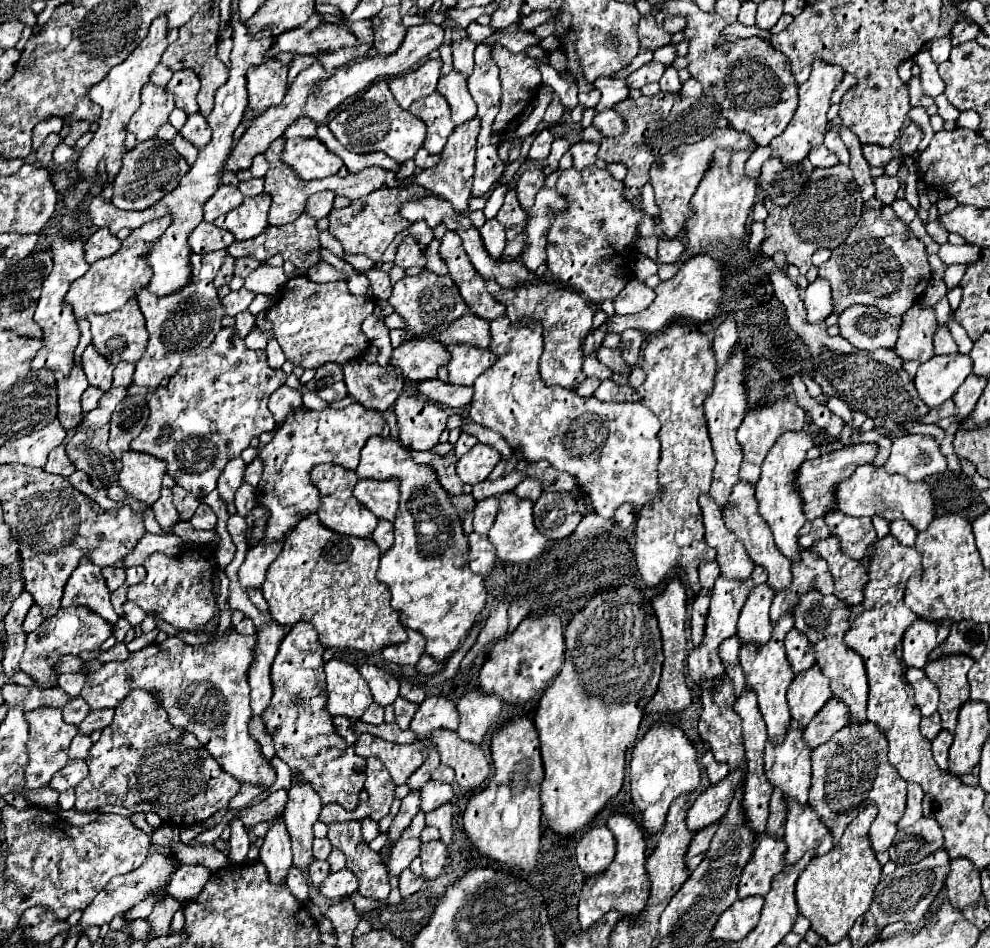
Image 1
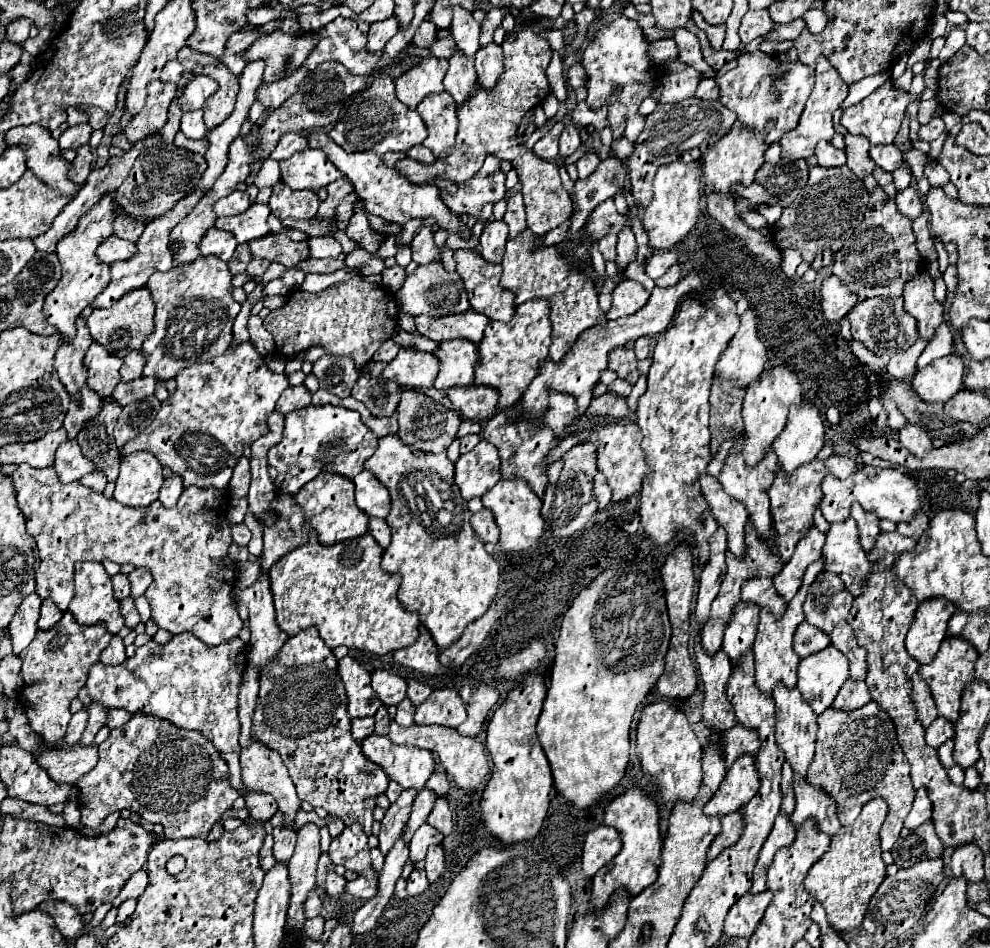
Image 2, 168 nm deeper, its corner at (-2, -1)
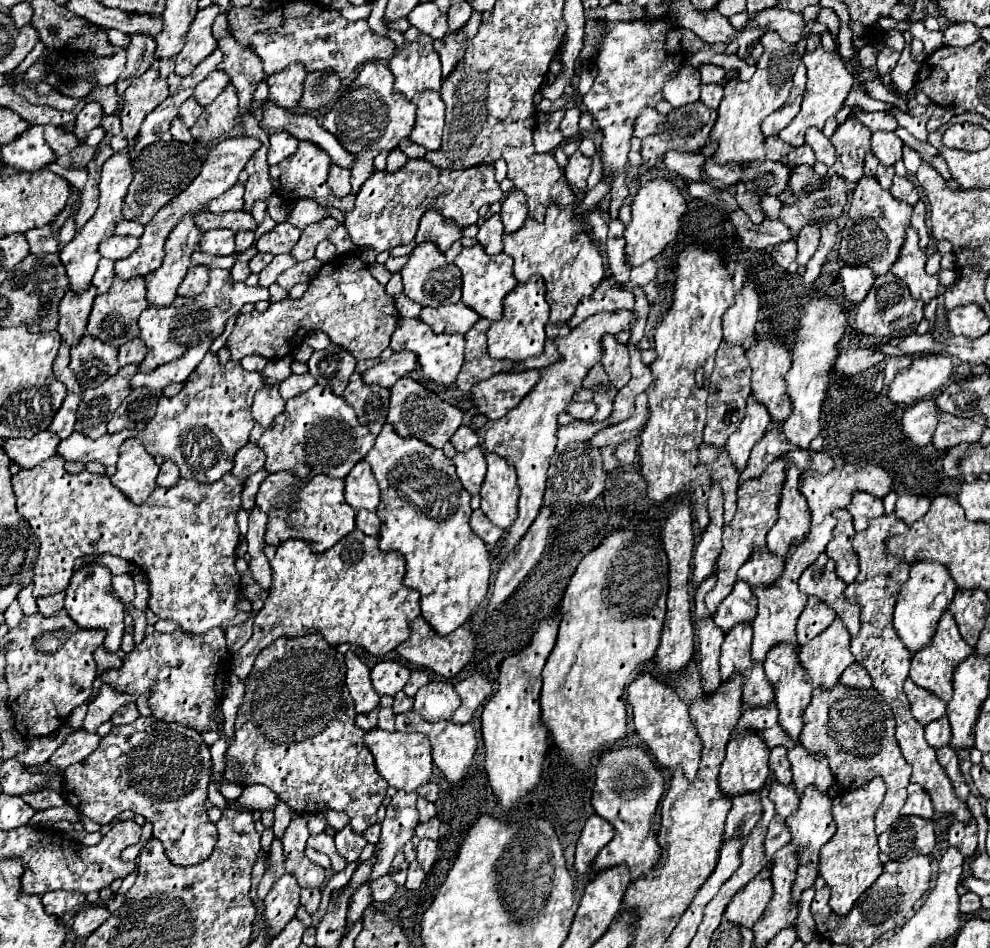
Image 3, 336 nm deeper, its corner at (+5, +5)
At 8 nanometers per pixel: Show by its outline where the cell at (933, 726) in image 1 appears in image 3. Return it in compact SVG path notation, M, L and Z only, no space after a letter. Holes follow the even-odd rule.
M947 716L931 722L925 726L925 738L927 742L933 746L933 748L943 748L943 746L949 746L951 742L951 726L949 726L949 720Z

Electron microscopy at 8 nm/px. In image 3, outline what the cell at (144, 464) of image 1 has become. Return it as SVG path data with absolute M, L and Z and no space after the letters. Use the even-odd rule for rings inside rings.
M129 438L119 450L117 472L111 476L113 486L117 486L131 502L143 504L155 490L159 466L153 456L143 448L141 440Z

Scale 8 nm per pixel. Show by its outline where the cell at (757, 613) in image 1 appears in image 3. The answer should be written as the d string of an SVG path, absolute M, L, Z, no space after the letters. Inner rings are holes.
M759 548L759 552L751 554L751 560L743 564L737 572L739 580L745 580L747 584L771 584L775 582L783 572L783 560L779 556L771 556L767 548Z

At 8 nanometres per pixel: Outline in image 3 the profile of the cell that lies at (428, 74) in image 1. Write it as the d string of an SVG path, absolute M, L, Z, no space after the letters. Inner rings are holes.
M421 34L415 42L399 48L389 60L389 70L395 74L395 90L407 100L421 90L441 88L441 62L433 48L433 38Z

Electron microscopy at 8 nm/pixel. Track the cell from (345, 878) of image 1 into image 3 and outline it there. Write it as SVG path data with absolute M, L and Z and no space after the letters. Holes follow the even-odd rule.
M383 876L375 880L371 886L373 886L373 900L377 902L385 902L397 892L397 884L391 880L391 876Z

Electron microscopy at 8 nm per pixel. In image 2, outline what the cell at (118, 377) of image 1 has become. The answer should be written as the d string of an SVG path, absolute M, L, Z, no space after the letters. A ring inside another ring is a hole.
M132 350L124 358L124 364L120 368L122 382L130 382L134 378L140 378L142 376L142 368L144 368L144 356L142 356L142 352L140 350Z

